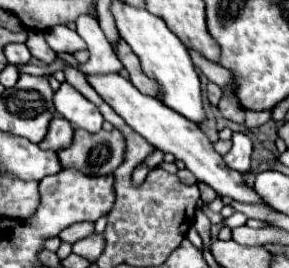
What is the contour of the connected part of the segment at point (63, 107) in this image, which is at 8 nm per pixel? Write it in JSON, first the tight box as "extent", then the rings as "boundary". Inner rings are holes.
{"extent":[55,82,103,134],"boundary":[[[63,82],[61,88],[55,92],[55,110],[59,116],[71,122],[73,128],[83,128],[91,134],[101,130],[103,116],[99,114],[97,106],[83,98],[71,84]]]}

